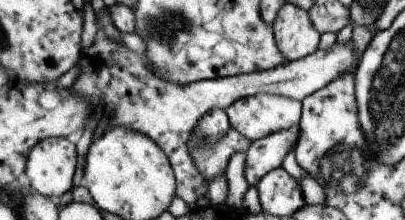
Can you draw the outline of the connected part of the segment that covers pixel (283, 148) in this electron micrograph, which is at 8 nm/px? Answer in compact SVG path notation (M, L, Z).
M298 129L283 130L253 141L246 153L244 178L250 186L257 184L268 174L280 168L286 156L299 143Z

